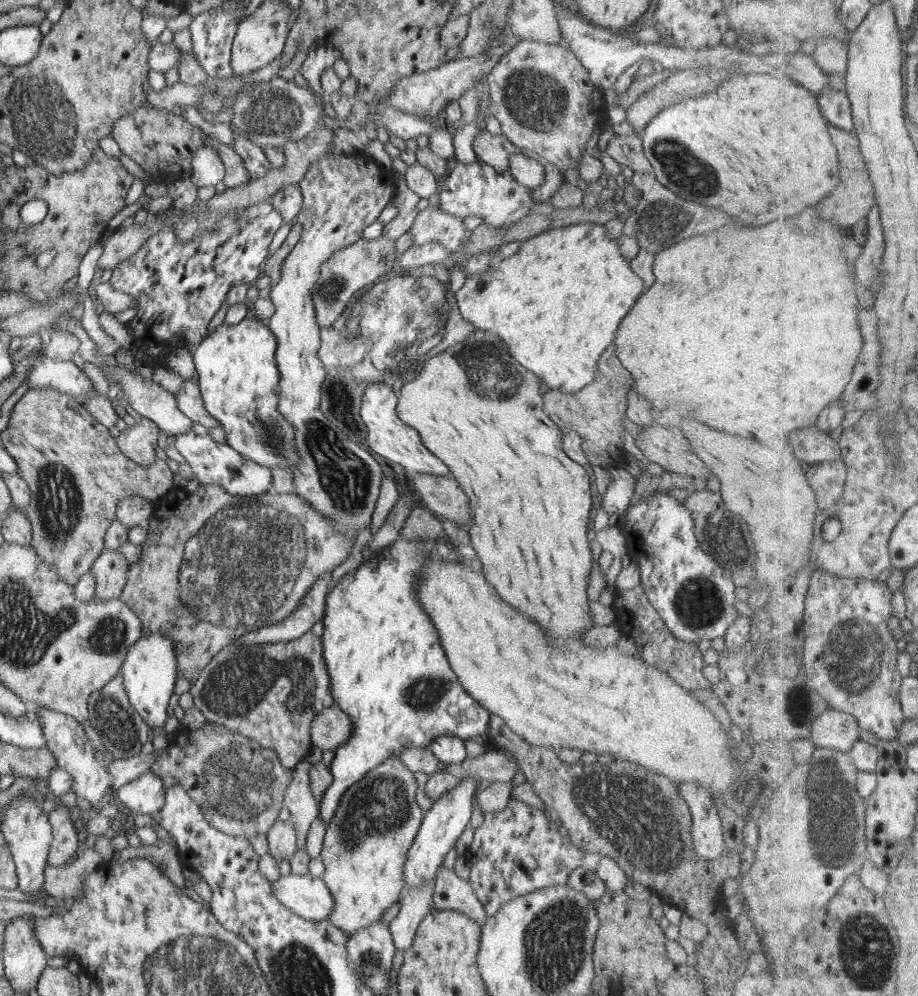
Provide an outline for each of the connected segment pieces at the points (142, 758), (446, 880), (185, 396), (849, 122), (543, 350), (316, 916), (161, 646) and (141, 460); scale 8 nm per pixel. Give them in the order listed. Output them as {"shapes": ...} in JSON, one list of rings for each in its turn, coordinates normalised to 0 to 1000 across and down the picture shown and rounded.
{"shapes":[[[[168,753],[168,755],[162,758],[153,756],[137,762],[124,761],[124,765],[120,765],[117,769],[117,775],[120,776],[122,780],[122,791],[124,794],[135,789],[138,785],[162,775],[166,767],[172,765],[169,761],[174,754],[175,753]]],[[[481,870],[474,882],[472,907],[475,913],[501,915],[523,930],[531,925],[526,908],[522,905],[512,886],[493,873]]],[[[214,379],[200,381],[200,389],[191,399],[194,410],[205,420],[208,420],[211,425],[220,426],[220,428],[223,428],[225,431],[241,428],[223,411]]],[[[899,88],[892,94],[892,98],[893,104],[898,106],[898,114],[904,118],[904,122],[908,122],[908,126],[922,131],[934,131],[929,98],[923,90]]],[[[630,224],[619,228],[599,229],[580,239],[569,241],[564,252],[545,262],[540,268],[533,269],[527,275],[515,275],[515,277],[508,279],[505,287],[496,294],[495,300],[505,320],[512,322],[519,330],[545,337],[553,345],[556,355],[566,365],[571,365],[577,373],[582,373],[597,388],[596,392],[599,392],[599,390],[610,392],[612,390],[613,394],[630,396],[637,393],[637,388],[647,382],[647,378],[650,376],[649,363],[651,363],[654,355],[664,347],[664,343],[669,341],[669,335],[671,335],[671,331],[675,327],[675,321],[684,315],[684,311],[691,307],[693,299],[697,297],[702,289],[699,280],[688,272],[686,261],[676,254],[674,246],[675,244],[664,237],[658,225],[655,224]]],[[[339,878],[305,879],[295,892],[296,898],[314,914],[339,926],[355,924],[364,910],[356,888]]],[[[174,637],[156,638],[141,651],[130,677],[134,681],[134,690],[150,717],[159,724],[162,730],[170,733],[178,732],[185,699],[190,695],[190,687],[194,682],[193,665],[186,642]]],[[[155,419],[127,439],[129,450],[148,466],[161,469],[172,461],[168,454],[174,430],[162,420]]]]}

